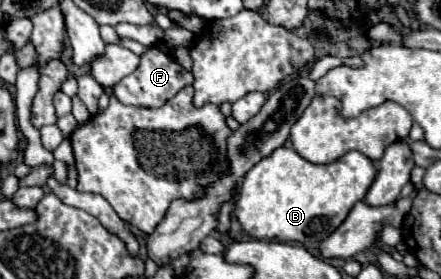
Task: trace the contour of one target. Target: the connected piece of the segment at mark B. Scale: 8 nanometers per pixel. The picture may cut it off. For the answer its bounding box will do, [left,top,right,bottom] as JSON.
[235,145,377,245]

